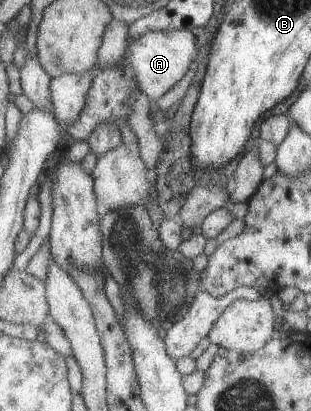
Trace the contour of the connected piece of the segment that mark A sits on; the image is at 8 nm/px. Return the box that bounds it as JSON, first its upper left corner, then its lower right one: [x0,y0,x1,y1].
[127,29,197,100]

